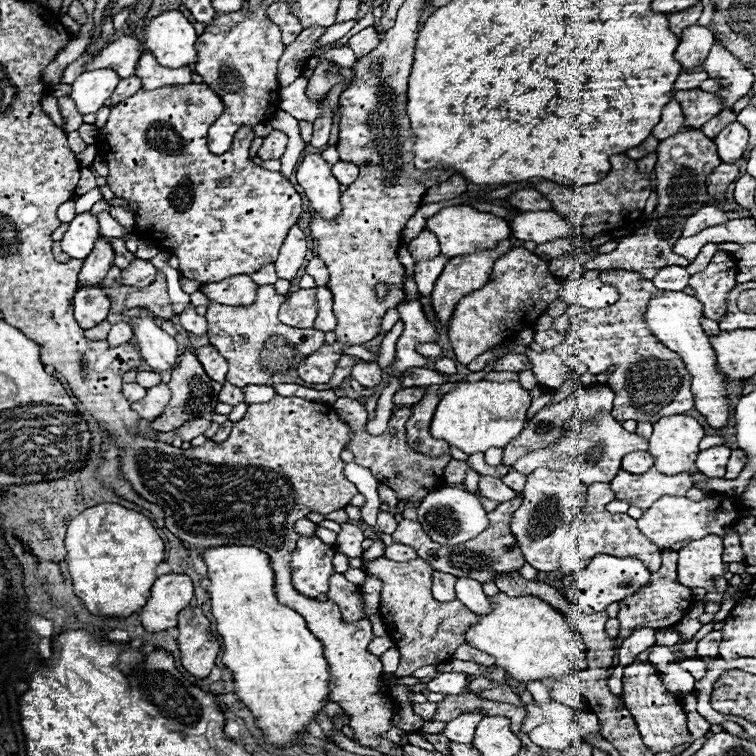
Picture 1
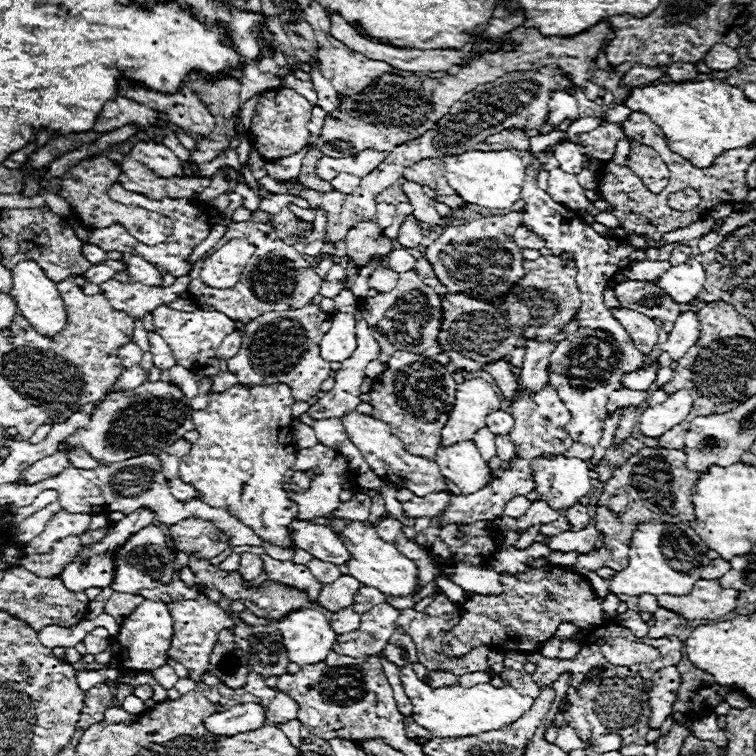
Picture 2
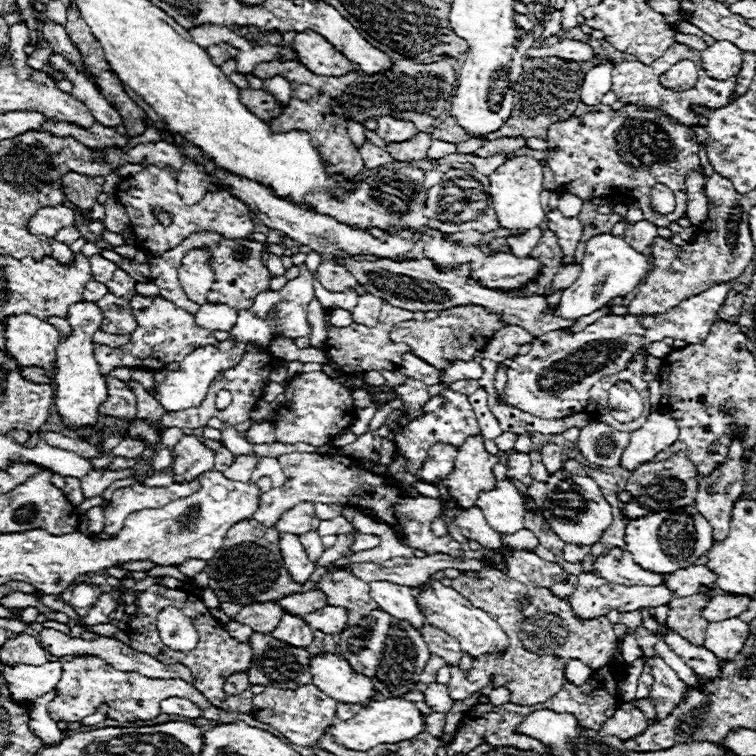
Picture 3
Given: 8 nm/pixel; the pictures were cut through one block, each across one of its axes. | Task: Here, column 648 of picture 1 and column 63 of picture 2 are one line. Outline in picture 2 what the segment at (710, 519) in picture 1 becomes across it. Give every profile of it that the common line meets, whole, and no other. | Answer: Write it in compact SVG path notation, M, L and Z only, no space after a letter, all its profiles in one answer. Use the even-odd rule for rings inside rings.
M60 508L60 512L46 522L44 530L24 546L24 550L30 554L44 554L44 552L48 554L56 540L72 534L82 534L88 528L90 520L92 520L92 514L72 514Z

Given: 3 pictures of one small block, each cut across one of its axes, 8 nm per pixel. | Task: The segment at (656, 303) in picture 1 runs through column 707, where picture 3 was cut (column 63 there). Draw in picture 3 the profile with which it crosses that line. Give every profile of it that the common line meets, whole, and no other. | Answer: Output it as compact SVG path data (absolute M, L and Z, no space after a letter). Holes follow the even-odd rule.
M76 302L68 306L68 324L72 326L72 334L62 336L60 346L56 348L56 382L54 396L58 398L56 408L62 416L62 422L72 428L94 426L98 416L98 406L106 398L106 382L100 374L100 368L94 360L94 342L92 336L102 324L102 312L92 302Z

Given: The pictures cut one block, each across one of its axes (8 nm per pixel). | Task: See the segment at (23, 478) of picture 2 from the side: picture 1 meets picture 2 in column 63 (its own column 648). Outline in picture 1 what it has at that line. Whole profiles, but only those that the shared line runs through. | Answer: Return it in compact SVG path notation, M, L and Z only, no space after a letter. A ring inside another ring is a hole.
M634 452L622 458L622 470L630 470L632 474L644 474L654 466L654 458L650 452Z

